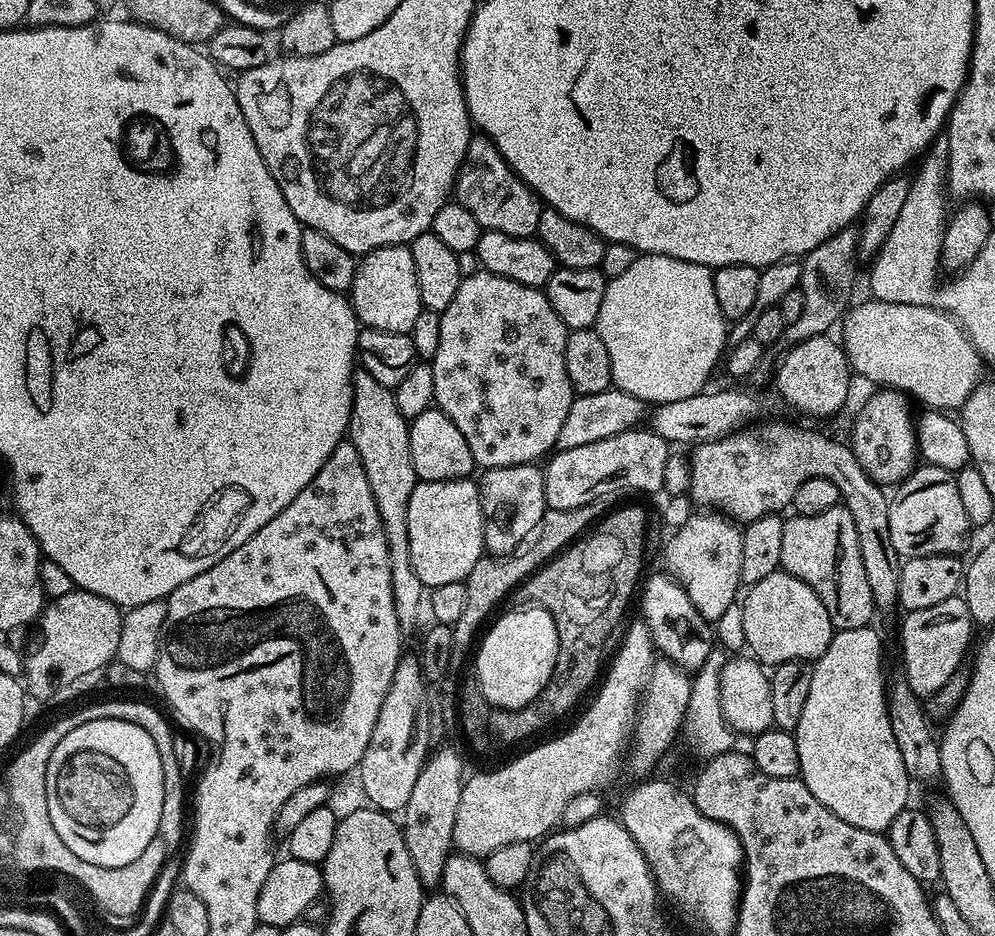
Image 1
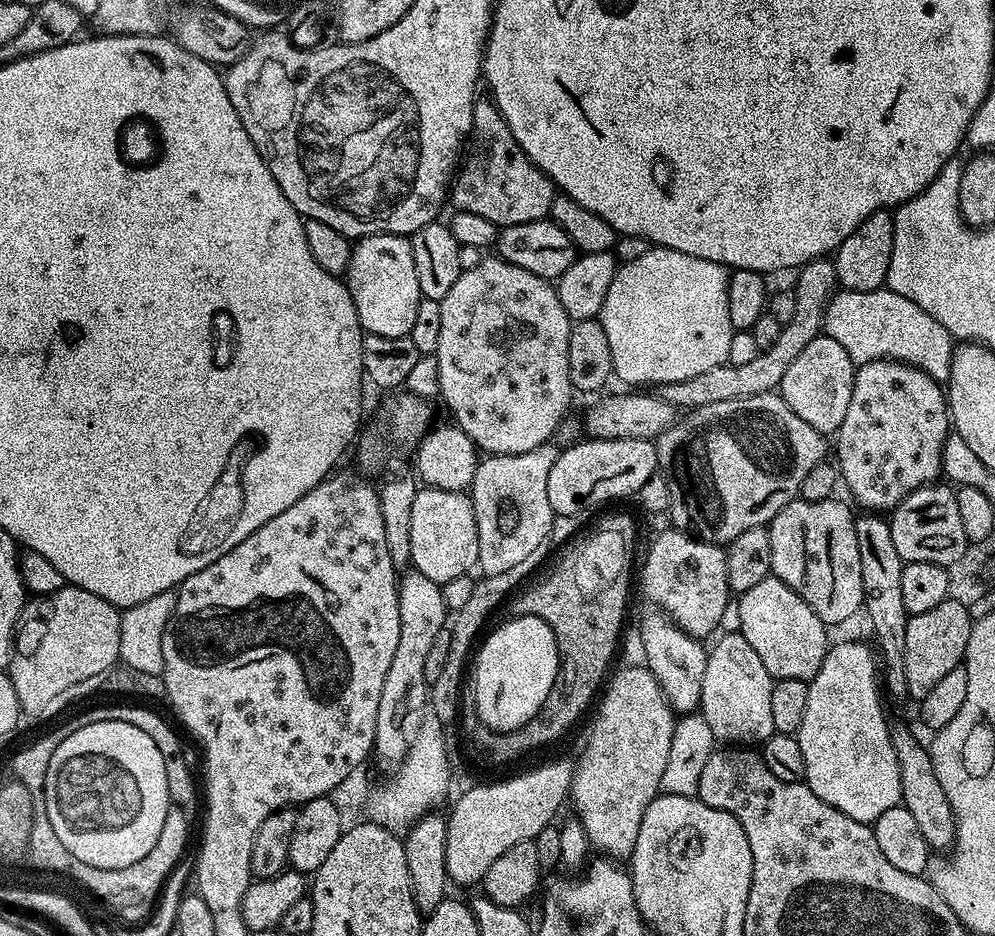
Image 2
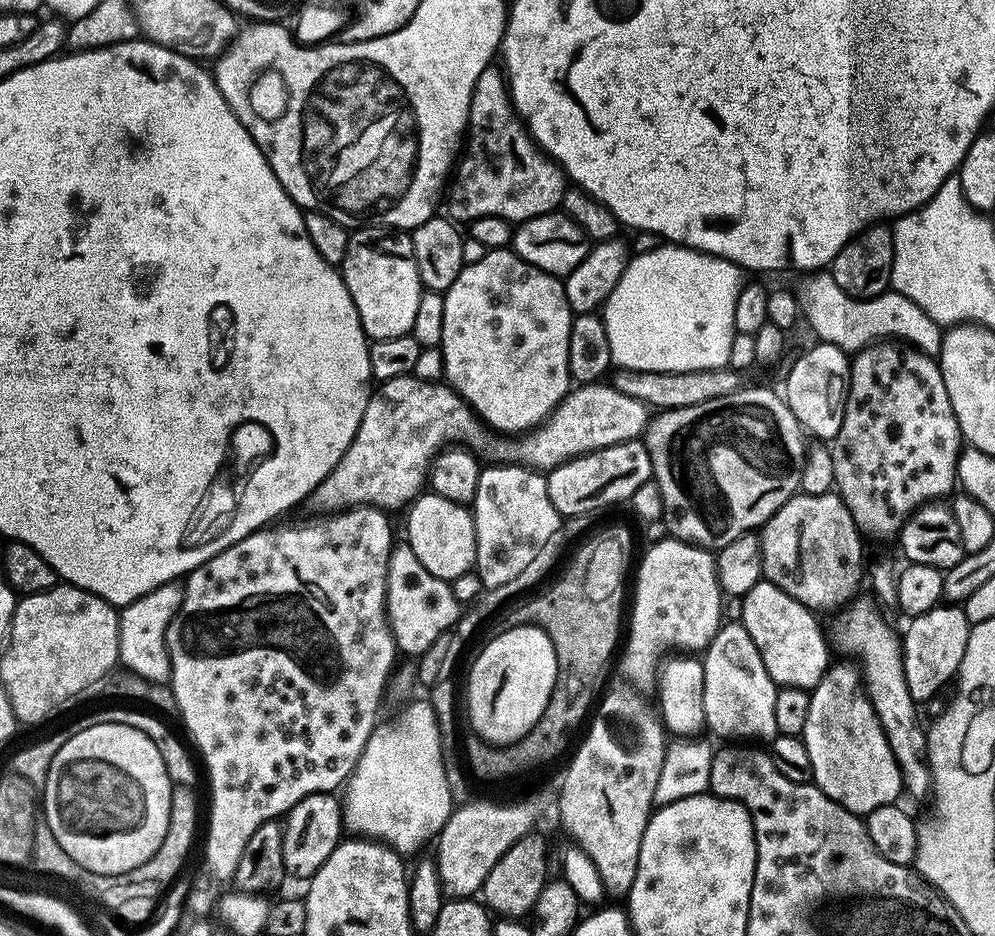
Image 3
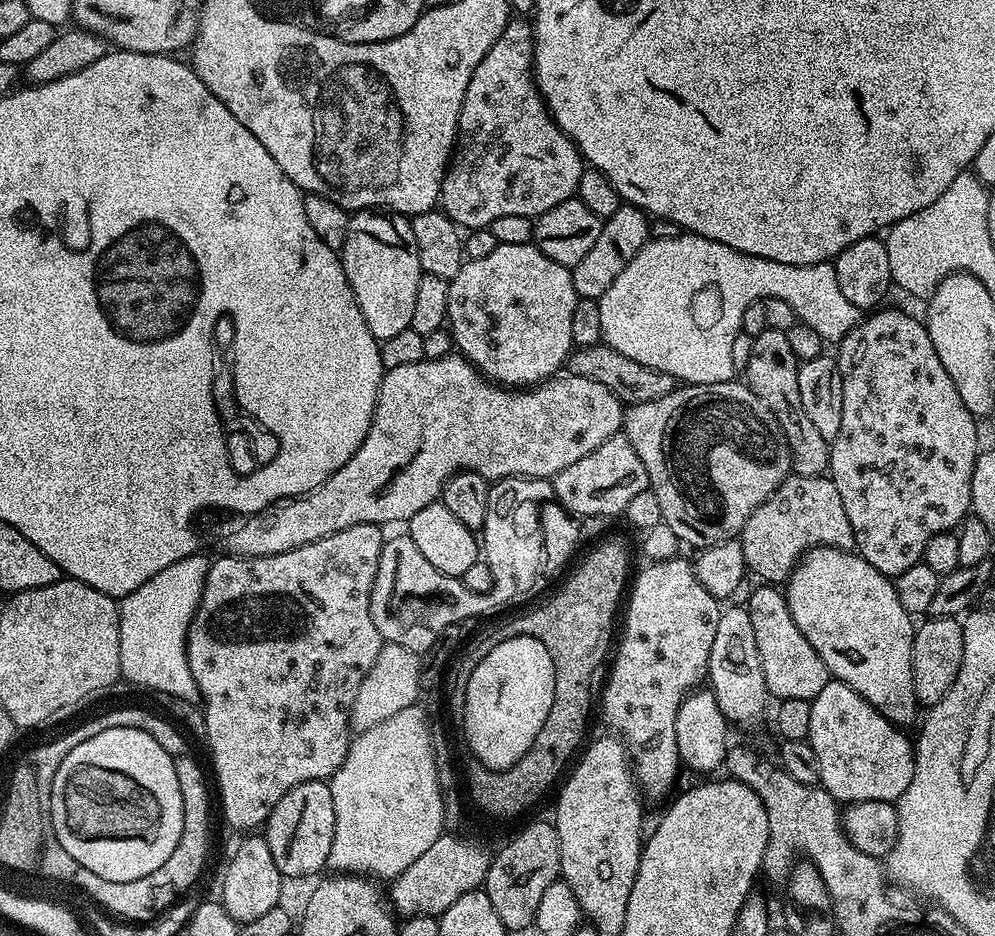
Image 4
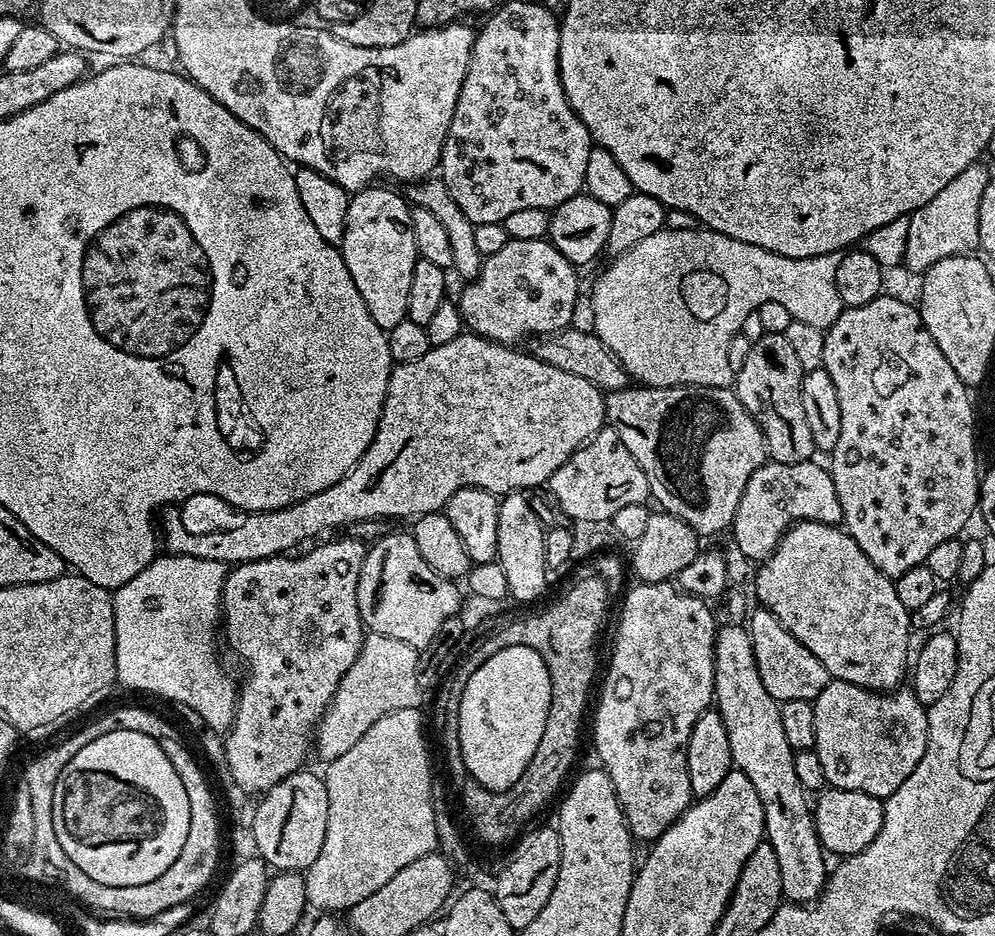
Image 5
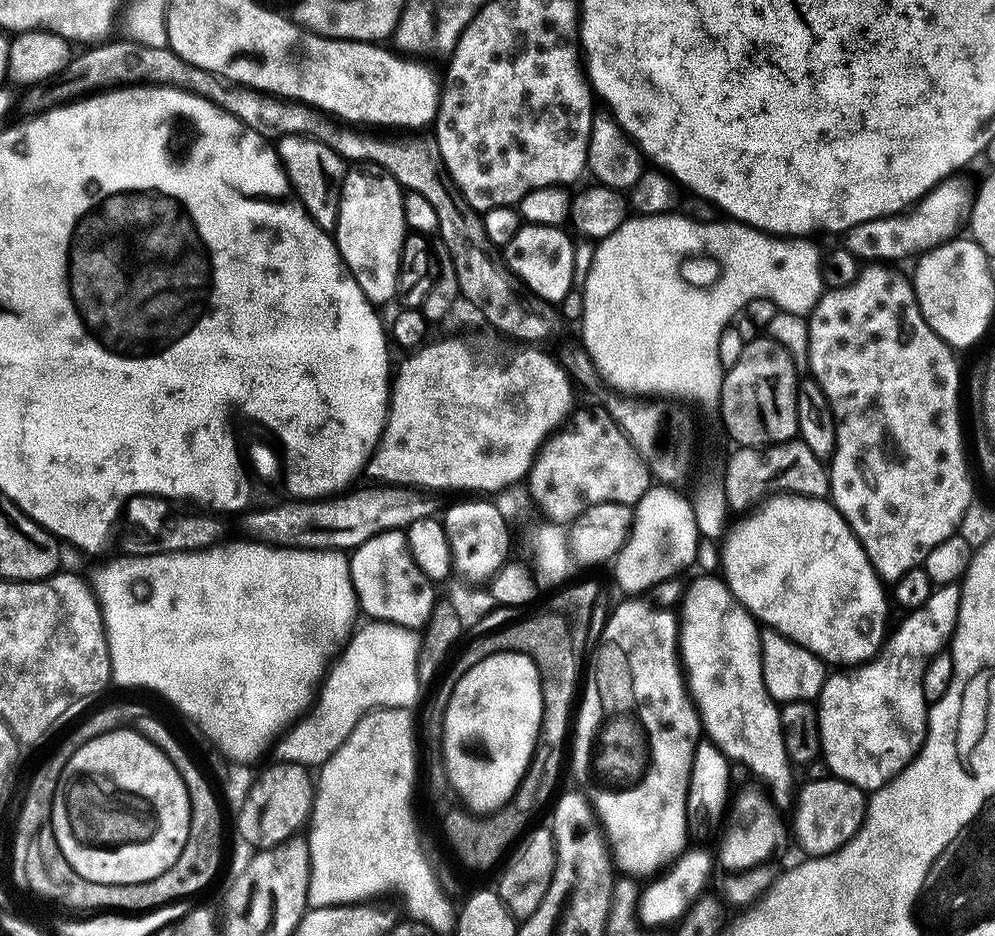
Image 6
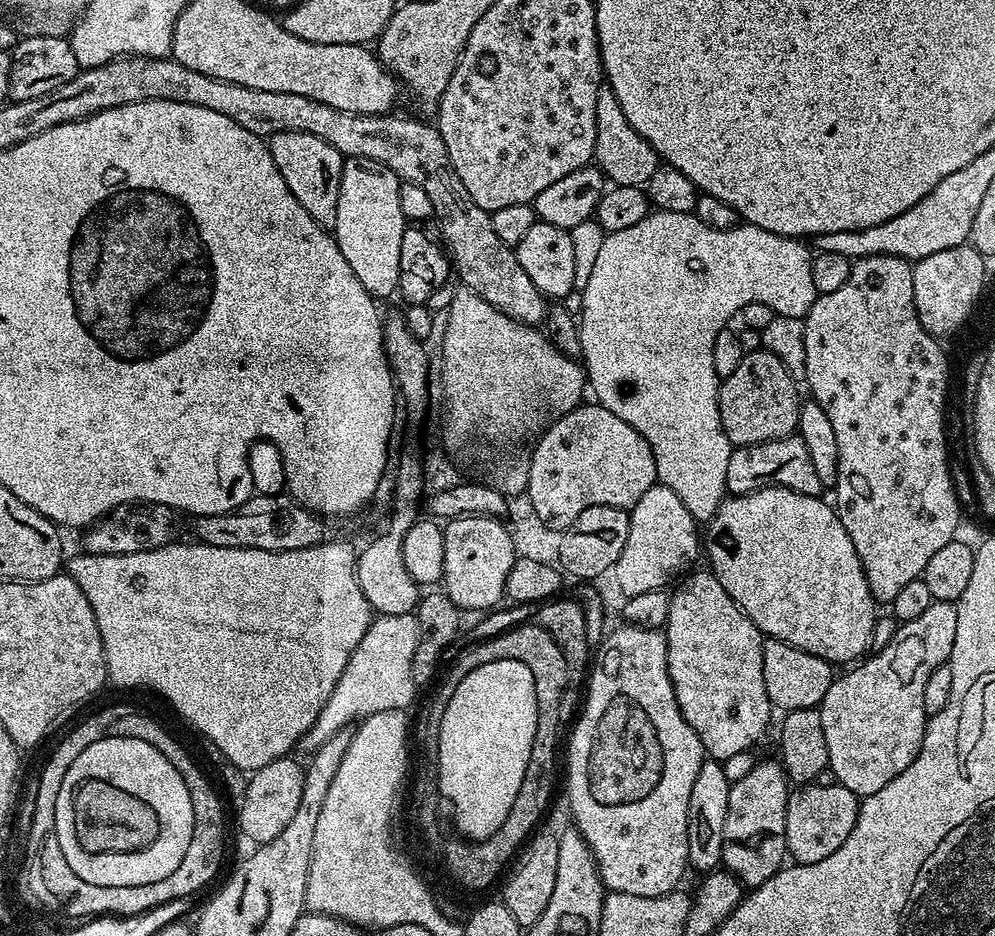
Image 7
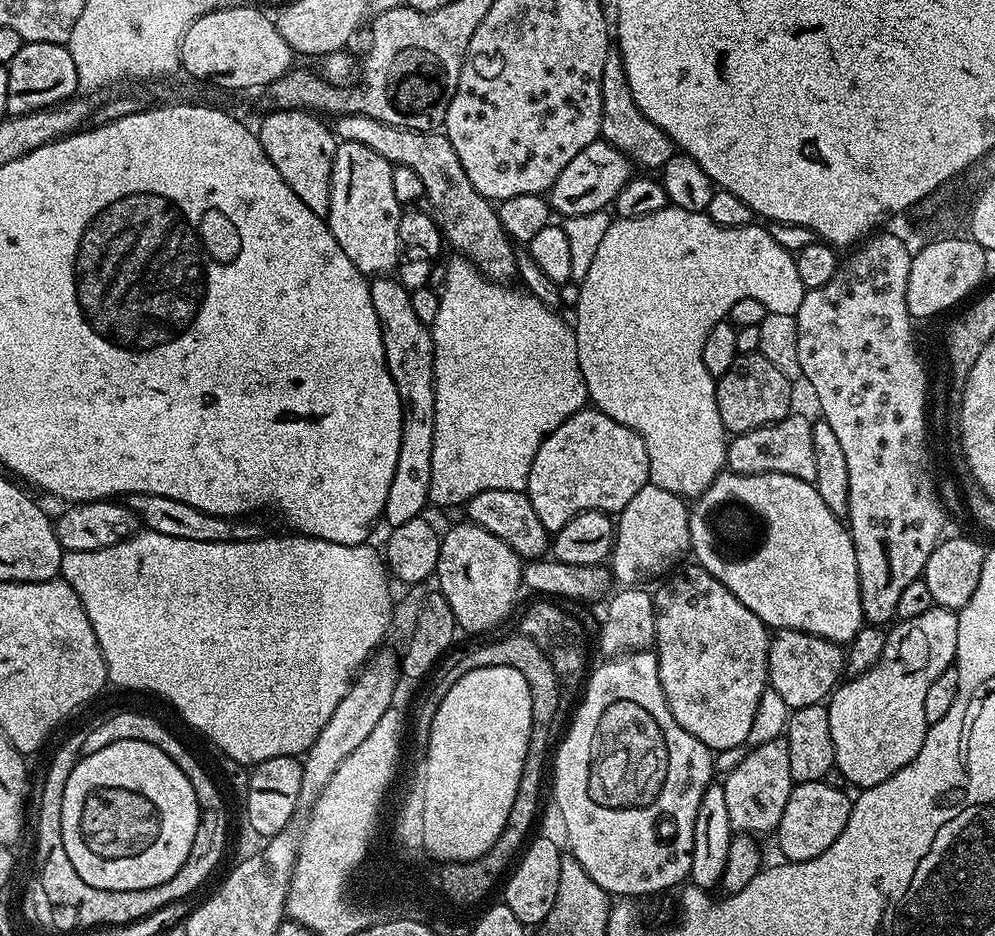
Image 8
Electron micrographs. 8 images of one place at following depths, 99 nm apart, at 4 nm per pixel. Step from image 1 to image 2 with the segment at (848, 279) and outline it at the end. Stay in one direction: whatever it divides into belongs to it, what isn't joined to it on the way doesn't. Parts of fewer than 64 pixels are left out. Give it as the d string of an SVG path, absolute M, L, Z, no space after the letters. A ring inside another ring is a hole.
M821 258L811 260L795 273L796 309L794 318L786 322L778 334L778 342L769 348L761 350L750 362L742 366L733 364L719 364L710 366L710 370L702 370L702 374L694 374L694 378L686 378L682 382L661 384L658 394L666 402L670 402L677 410L707 406L712 402L734 402L734 398L752 398L754 395L775 393L779 389L782 378L786 378L786 370L790 370L794 358L814 342L814 338L821 335L824 327L824 312L828 309L828 301L837 291L836 266L831 259Z

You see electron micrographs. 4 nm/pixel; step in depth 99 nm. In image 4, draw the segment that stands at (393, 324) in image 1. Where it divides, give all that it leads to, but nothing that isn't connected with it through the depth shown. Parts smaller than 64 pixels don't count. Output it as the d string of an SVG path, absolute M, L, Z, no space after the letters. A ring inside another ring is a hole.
M384 210L355 213L348 221L346 242L339 249L338 255L354 298L362 310L362 318L366 318L366 326L378 342L394 338L394 334L402 334L402 330L412 327L410 317L414 314L414 294L418 294L418 282L422 273L418 262L418 246L414 242L414 230L409 217L389 214Z

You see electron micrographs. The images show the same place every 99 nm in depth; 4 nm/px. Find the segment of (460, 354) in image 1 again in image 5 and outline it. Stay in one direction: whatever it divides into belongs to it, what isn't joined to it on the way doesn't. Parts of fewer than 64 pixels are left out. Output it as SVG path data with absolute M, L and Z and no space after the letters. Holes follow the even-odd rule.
M545 238L535 240L509 239L498 254L490 254L480 265L480 272L476 279L471 281L470 287L464 286L458 295L460 316L464 320L467 331L475 332L477 336L484 336L487 340L496 340L499 344L515 345L516 340L528 336L531 332L559 333L570 325L570 314L574 311L574 298L582 290L582 284L576 281L577 265L572 264L560 253L552 241ZM472 292L480 300L488 304L500 304L505 300L512 308L524 308L524 312L472 312Z

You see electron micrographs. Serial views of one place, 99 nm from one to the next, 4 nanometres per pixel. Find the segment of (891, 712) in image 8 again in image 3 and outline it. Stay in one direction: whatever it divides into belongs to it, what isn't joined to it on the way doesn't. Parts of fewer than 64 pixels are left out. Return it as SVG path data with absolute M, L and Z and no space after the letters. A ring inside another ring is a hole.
M840 662L840 665L838 665L837 668L836 665L829 667L828 673L822 678L822 682L818 682L818 686L811 689L811 694L810 714L806 717L806 726L804 727L804 735L802 739L806 746L806 750L809 752L810 766L812 767L812 779L816 787L822 789L830 799L834 802L838 802L846 810L850 810L857 814L867 814L872 812L878 806L897 803L897 801L901 799L899 796L902 796L904 779L900 777L900 767L894 758L894 754L890 750L890 742L882 730L882 722L878 718L878 714L874 710L874 706L868 700L868 693L864 691L864 685L860 674L847 663Z

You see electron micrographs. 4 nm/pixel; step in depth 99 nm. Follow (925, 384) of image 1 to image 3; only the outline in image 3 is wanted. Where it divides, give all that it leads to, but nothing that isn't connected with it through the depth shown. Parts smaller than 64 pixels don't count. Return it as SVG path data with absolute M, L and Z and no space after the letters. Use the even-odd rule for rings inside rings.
M820 270L813 276L816 277L806 281L804 289L798 292L798 299L803 319L806 324L808 320L817 341L833 344L846 353L855 354L877 338L903 338L927 356L939 357L941 327L914 302L910 302L910 298L889 290L872 300L856 300L845 294L838 282L834 282L831 271Z

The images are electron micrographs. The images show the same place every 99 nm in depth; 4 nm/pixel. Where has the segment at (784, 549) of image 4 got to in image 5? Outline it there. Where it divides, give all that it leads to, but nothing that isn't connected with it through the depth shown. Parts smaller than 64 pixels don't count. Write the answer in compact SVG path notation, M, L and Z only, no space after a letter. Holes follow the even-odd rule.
M815 459L793 464L772 460L750 474L730 529L730 535L736 539L737 550L746 559L755 562L767 560L784 533L799 521L817 520L835 525L843 521L842 502L838 502L831 471L816 463Z

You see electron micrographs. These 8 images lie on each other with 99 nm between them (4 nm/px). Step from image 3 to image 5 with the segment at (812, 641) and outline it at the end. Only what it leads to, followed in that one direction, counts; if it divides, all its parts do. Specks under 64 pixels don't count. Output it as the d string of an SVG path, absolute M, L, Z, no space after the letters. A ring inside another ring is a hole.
M756 606L751 609L746 620L748 637L754 650L754 662L758 674L762 678L762 686L766 686L766 694L770 694L778 702L785 700L815 701L816 696L829 682L828 671L770 610Z

